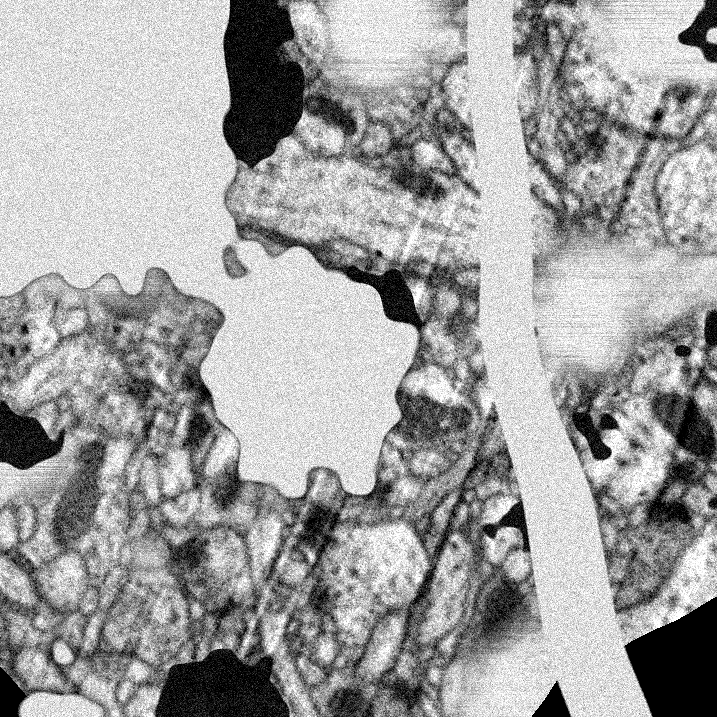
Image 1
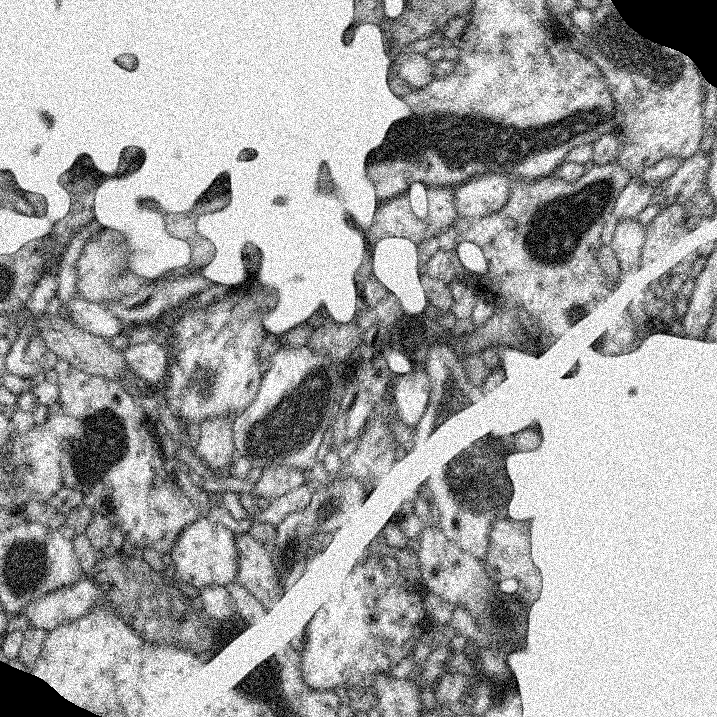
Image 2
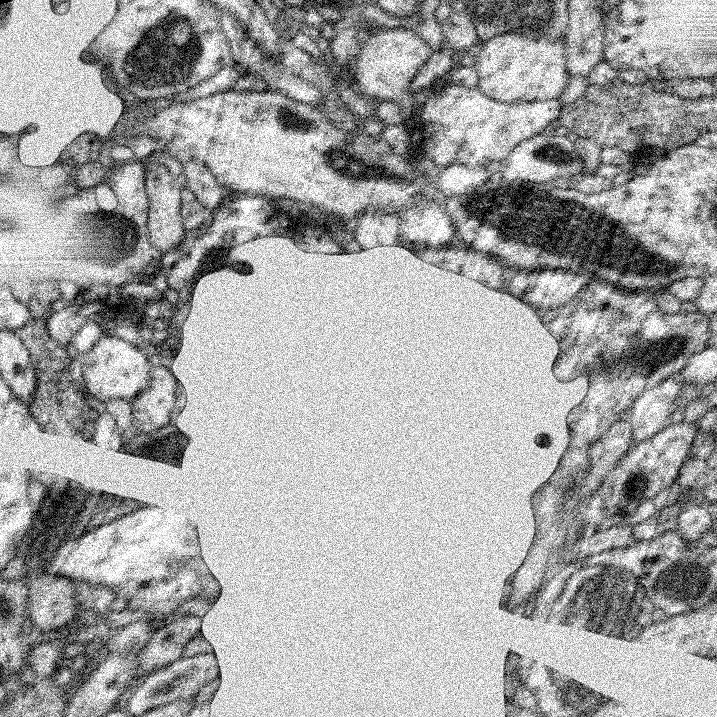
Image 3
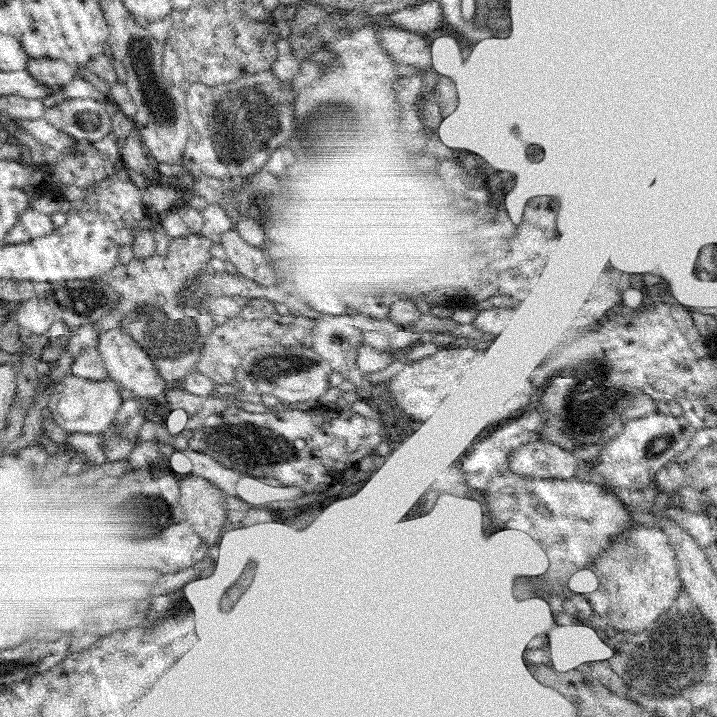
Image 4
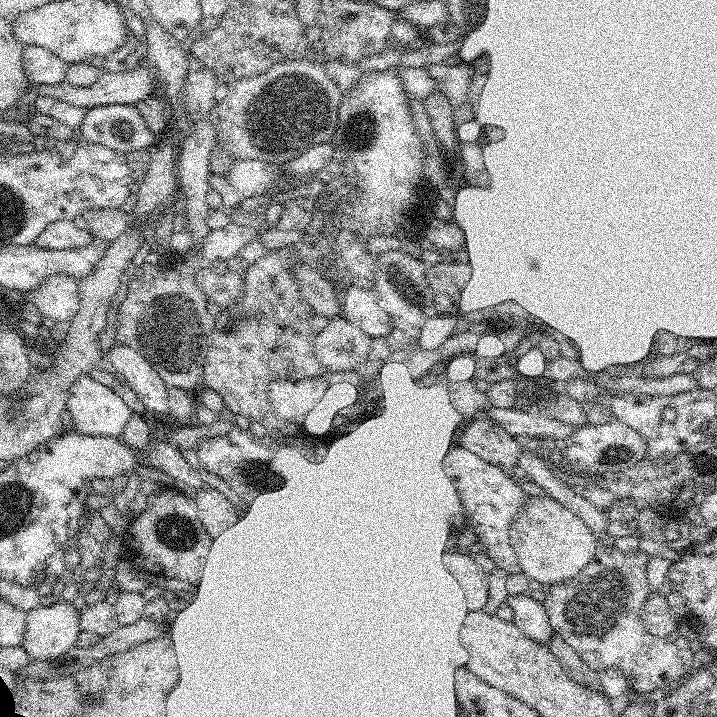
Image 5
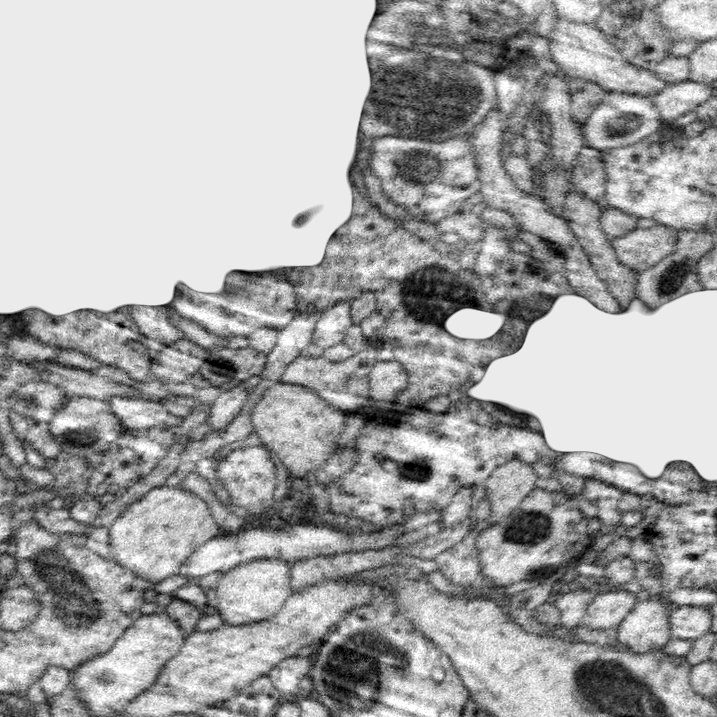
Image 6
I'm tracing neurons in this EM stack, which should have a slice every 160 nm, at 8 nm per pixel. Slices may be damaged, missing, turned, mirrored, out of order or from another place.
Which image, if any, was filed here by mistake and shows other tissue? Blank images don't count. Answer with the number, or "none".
none

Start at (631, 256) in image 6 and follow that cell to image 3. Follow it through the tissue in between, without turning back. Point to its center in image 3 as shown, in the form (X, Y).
(52, 604)

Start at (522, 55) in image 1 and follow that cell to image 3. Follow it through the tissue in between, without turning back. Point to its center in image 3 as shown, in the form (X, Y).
(389, 62)

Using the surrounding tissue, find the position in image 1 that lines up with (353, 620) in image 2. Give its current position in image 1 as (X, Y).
(396, 589)

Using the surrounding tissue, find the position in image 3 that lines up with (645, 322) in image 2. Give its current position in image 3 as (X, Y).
(602, 490)

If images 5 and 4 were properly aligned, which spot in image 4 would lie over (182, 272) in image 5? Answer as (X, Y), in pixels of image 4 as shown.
(160, 272)

